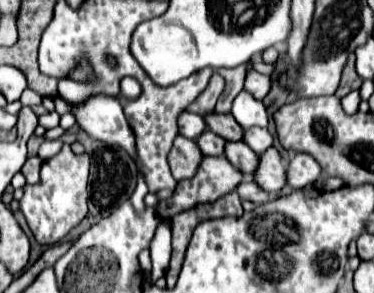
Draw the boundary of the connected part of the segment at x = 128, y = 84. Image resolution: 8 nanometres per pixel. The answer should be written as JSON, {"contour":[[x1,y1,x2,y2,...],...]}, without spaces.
{"contour":[[125,77,120,83,120,92,127,99,135,99,141,93,141,86,135,78]]}

